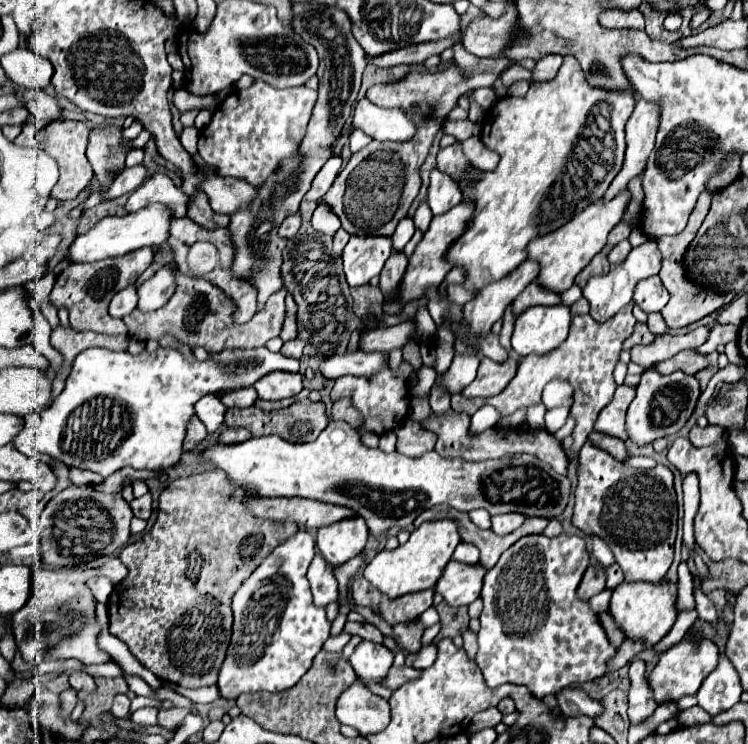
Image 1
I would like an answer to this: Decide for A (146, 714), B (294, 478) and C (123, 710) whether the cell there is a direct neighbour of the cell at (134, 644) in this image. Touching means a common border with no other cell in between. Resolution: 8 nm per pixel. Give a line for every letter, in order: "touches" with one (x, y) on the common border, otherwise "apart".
A: apart
B: touches (235, 482)
C: apart

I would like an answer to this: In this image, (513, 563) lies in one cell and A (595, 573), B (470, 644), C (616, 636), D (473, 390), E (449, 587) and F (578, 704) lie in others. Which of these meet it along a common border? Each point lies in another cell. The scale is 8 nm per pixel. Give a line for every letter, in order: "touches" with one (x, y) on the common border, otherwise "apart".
A: touches (579, 584)
B: touches (477, 646)
C: touches (606, 633)
D: apart
E: touches (482, 582)
F: touches (567, 687)

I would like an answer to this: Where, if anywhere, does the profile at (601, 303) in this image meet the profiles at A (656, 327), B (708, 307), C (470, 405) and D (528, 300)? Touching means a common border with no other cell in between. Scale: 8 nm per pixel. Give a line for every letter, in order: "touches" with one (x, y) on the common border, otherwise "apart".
A: apart
B: touches (661, 256)
C: touches (610, 317)
D: apart

